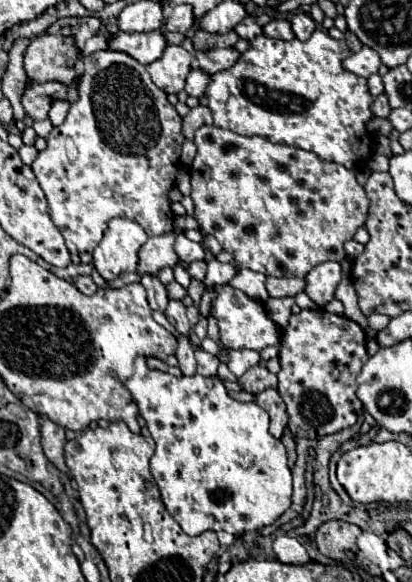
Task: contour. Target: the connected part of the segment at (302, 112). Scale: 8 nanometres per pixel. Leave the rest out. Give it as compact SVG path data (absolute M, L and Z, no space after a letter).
M316 29L306 41L280 41L260 35L252 41L252 47L240 55L234 67L212 75L206 95L210 99L208 107L214 113L214 123L240 135L260 135L274 143L314 151L320 159L340 163L346 169L364 165L374 153L374 137L366 129L366 123L374 117L374 97L364 77L356 77L342 67L342 61L350 55L352 51L346 41L332 39L326 29Z

